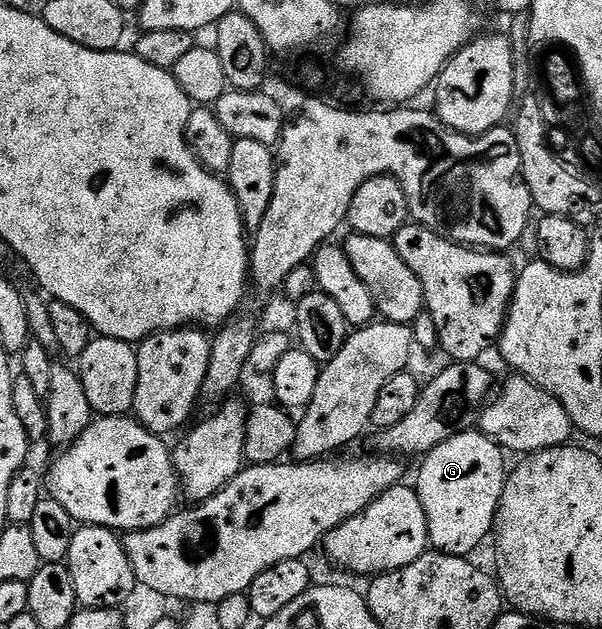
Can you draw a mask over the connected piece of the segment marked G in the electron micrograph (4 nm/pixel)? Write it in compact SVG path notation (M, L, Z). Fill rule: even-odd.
M482 430L460 431L449 441L422 456L419 476L413 480L425 509L430 546L447 555L470 556L492 534L508 472L503 470L504 450Z

